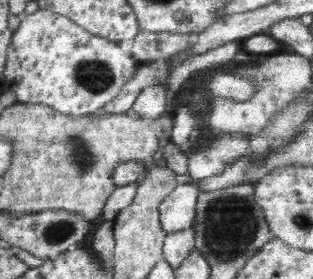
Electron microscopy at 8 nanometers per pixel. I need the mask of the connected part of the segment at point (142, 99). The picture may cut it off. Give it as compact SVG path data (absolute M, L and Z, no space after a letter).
M166 84L146 86L138 94L135 104L127 111L127 115L136 115L146 120L163 118L166 111Z

